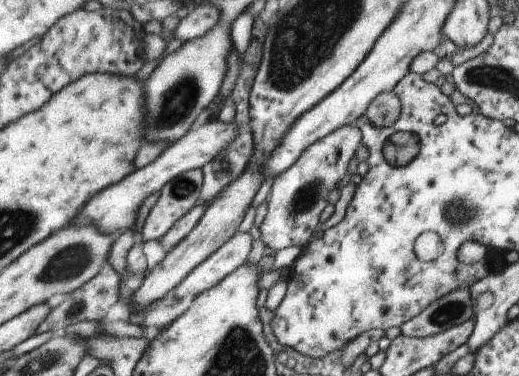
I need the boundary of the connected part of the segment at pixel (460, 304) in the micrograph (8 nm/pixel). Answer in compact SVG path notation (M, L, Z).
M470 288L451 291L432 302L426 310L401 327L402 335L409 337L430 337L468 320L474 320L474 300Z

